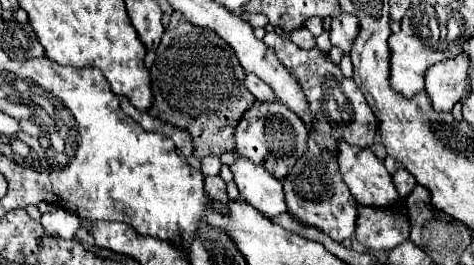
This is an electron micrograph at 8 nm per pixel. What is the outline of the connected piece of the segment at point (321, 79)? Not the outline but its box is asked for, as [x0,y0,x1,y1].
[262,31,378,243]

